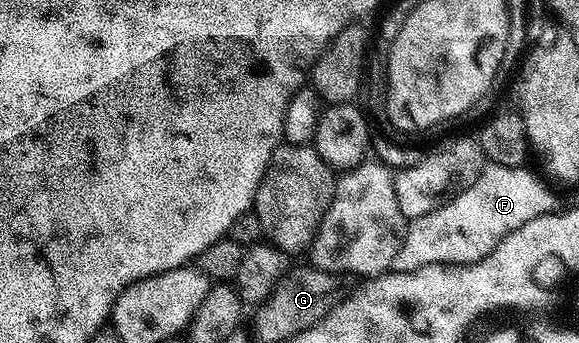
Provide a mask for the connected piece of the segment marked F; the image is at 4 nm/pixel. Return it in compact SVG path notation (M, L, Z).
M487 163L472 186L451 196L436 210L409 221L404 242L396 250L396 258L392 258L393 271L415 272L433 264L475 264L490 256L502 240L532 218L551 215L559 207L558 200L553 190L528 169Z

